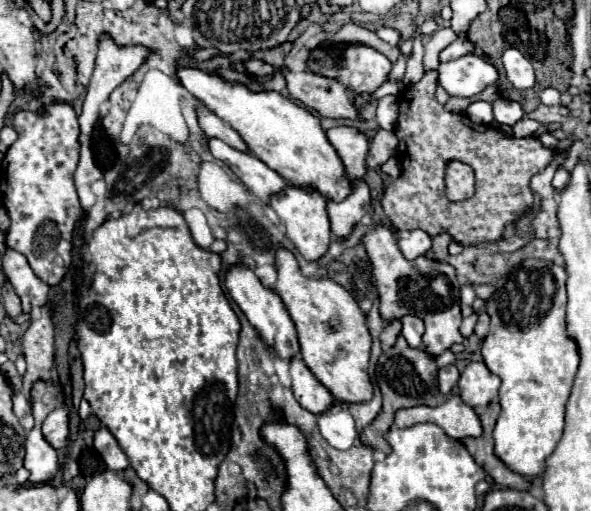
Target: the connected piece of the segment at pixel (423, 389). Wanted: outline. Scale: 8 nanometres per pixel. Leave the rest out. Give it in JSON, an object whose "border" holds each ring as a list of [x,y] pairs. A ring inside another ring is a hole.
{"border":[[[398,336],[396,344],[392,348],[386,348],[382,352],[382,356],[378,358],[378,364],[376,364],[376,384],[380,386],[380,392],[382,392],[382,410],[378,412],[378,416],[360,432],[360,440],[366,444],[366,446],[372,446],[372,448],[378,448],[382,450],[384,454],[392,452],[390,444],[384,440],[384,434],[388,432],[390,424],[394,422],[394,412],[400,410],[400,408],[410,408],[410,406],[420,406],[420,404],[426,404],[426,406],[436,406],[440,404],[442,400],[446,400],[442,396],[442,392],[436,388],[436,372],[438,372],[438,366],[434,362],[432,356],[428,356],[426,352],[422,350],[416,350],[416,348],[410,348],[404,340],[404,336]]]}

